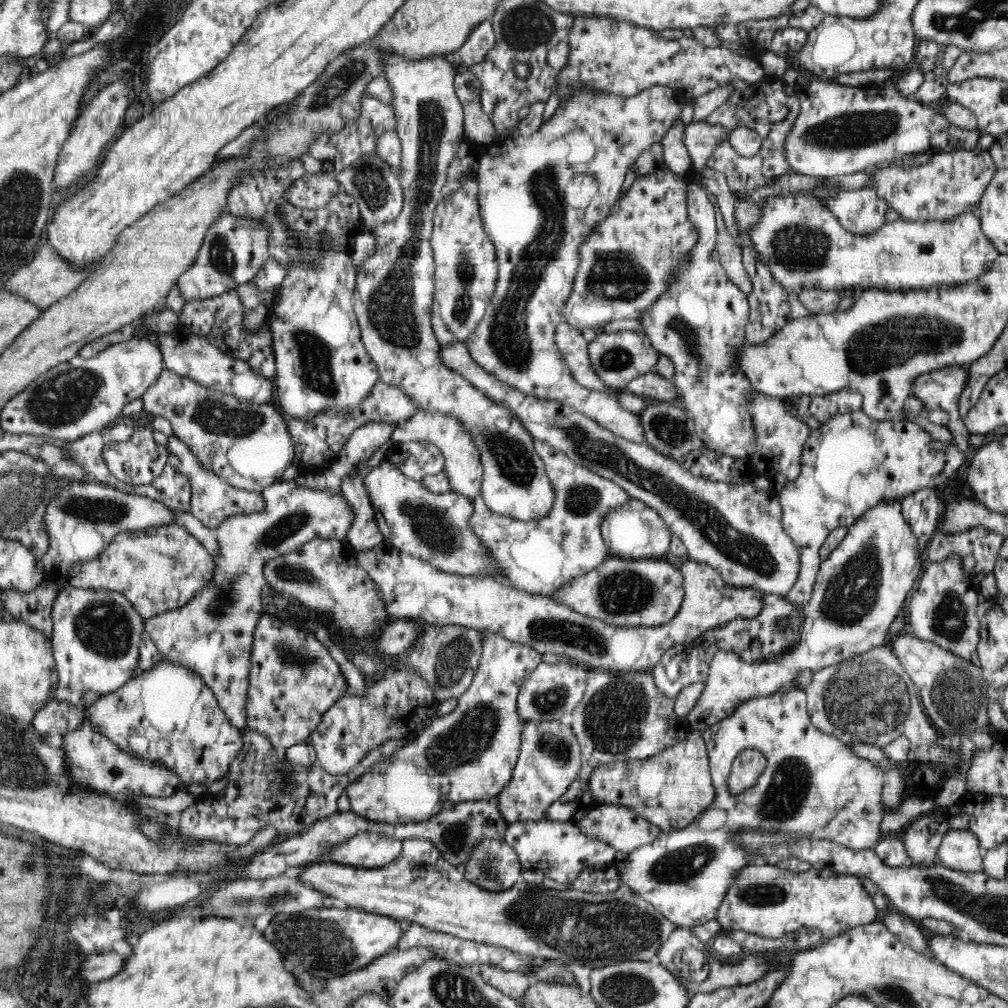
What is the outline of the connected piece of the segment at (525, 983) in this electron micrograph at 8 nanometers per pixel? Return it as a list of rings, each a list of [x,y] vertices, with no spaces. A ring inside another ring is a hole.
[[[482,962],[480,974],[487,984],[490,984],[490,986],[506,996],[511,996],[518,1000],[518,1005],[522,1004],[521,998],[530,988],[529,979],[526,978],[525,974],[520,974],[520,971],[507,971]]]

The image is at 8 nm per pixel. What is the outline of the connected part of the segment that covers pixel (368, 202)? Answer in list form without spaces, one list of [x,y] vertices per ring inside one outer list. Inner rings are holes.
[[[370,151],[363,154],[352,163],[352,166],[338,171],[334,176],[340,190],[358,201],[367,232],[376,230],[383,222],[394,220],[402,212],[404,199],[399,176],[380,158],[378,153]]]

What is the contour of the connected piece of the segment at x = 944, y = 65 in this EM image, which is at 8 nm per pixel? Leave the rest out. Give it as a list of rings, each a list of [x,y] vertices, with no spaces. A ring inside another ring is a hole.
[[[920,40],[916,48],[916,63],[924,71],[924,82],[915,92],[916,98],[931,99],[947,91],[947,72],[960,56],[962,49],[954,45],[943,45],[936,41]]]

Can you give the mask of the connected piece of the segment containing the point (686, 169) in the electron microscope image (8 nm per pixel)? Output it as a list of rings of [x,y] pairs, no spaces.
[[[678,117],[660,142],[666,169],[682,178],[688,177],[693,168],[693,162],[684,144],[684,128],[684,122]]]

